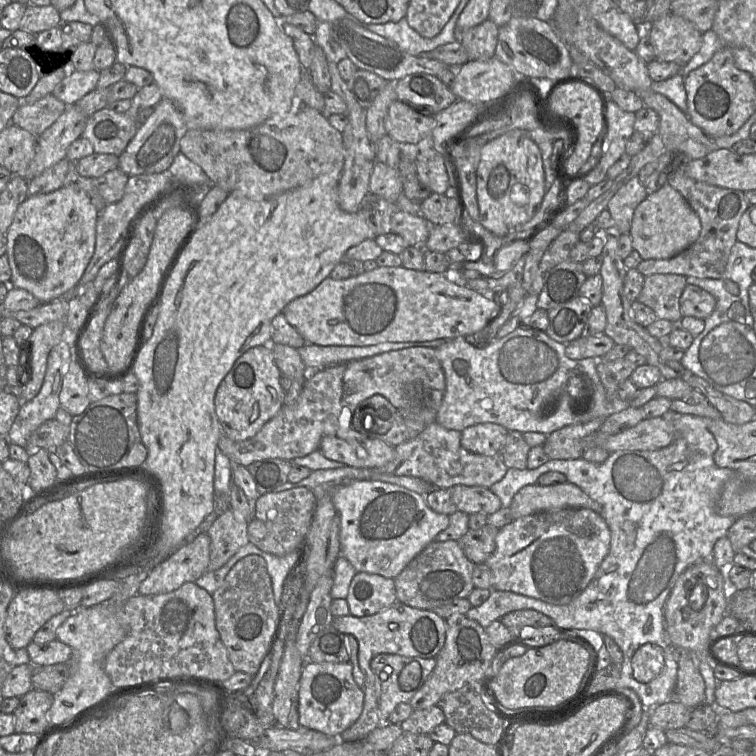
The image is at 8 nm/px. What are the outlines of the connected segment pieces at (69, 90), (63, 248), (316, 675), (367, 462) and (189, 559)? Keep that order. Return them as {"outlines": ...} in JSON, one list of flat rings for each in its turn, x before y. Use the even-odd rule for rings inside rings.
{"outlines":[[[71,70,69,74,55,87,53,95,67,106,75,105,86,94,96,89,99,72]],[[63,186,46,194,28,196,17,208,6,232,10,287,31,293,48,303,73,290,95,250,99,211,82,190]],[[306,661,298,691,298,720,301,727,338,737,357,721,362,713,363,705,364,691,354,681,350,662]],[[350,429,345,437,326,436,318,449,324,457,355,468,376,469,394,458,394,447]],[[201,533,192,542,181,546,149,572,141,582,138,594,167,594,177,590,184,583,195,583,207,572,210,544,208,534]]]}

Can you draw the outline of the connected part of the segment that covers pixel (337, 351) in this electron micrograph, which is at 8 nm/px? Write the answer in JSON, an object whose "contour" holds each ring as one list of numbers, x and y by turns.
{"contour":[[384,342,371,346,319,346,306,343,297,349,308,371,317,371,326,367,370,358,393,350,419,346,420,342]]}

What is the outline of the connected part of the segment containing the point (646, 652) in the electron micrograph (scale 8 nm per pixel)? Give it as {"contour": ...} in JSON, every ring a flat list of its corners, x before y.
{"contour":[[645,643,634,653,632,675,640,683,648,683,658,677,665,668,663,649,655,643]]}

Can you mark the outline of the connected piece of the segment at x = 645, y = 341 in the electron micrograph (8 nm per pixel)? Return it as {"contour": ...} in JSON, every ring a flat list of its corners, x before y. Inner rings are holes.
{"contour":[[603,236,604,248,601,253,602,266,599,275,602,278,602,300,601,304,606,312,606,327,604,333,609,336,616,344,626,345,631,350,636,351,645,357,647,364,655,366,661,372,663,379,681,378,685,372,680,361,666,359,664,355,664,341,652,336,647,328,639,325,633,319,631,302,623,292,623,282,627,273,623,260,617,254,618,237]]}

